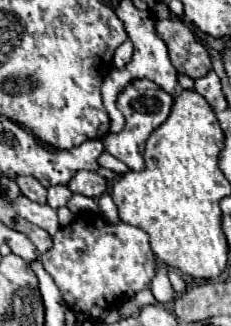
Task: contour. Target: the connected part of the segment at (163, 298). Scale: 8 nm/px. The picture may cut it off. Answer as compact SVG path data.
M157 265L155 277L153 277L153 281L151 281L151 289L153 289L153 295L155 295L155 299L157 299L159 303L169 303L169 301L173 301L175 291L173 291L173 287L171 287L171 283L169 283L167 267Z

